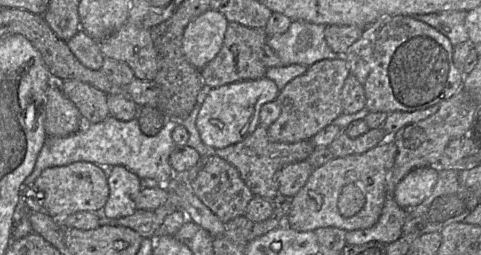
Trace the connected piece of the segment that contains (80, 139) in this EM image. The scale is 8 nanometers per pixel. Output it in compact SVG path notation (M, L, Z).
M108 116L97 124L84 124L79 131L66 137L47 137L32 173L26 177L22 186L31 186L45 169L67 166L75 162L93 163L106 169L123 166L141 180L157 185L168 185L174 174L169 156L176 146L172 139L172 132L179 125L178 121L167 120L155 136L149 137L141 132L138 116L126 122Z

